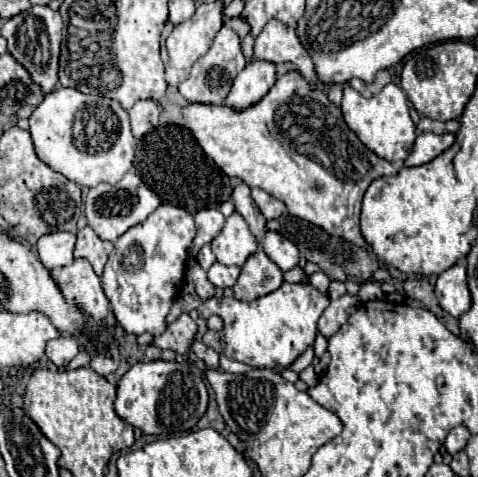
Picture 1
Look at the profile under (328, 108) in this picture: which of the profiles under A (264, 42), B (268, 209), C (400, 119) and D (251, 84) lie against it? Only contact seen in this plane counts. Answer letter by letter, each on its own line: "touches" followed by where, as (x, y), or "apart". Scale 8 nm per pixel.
A: touches (307, 81)
B: touches (272, 196)
C: touches (362, 142)
D: touches (255, 102)

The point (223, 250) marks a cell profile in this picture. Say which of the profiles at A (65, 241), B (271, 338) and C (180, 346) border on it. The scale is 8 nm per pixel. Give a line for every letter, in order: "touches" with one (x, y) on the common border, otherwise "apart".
A: apart
B: apart
C: apart

